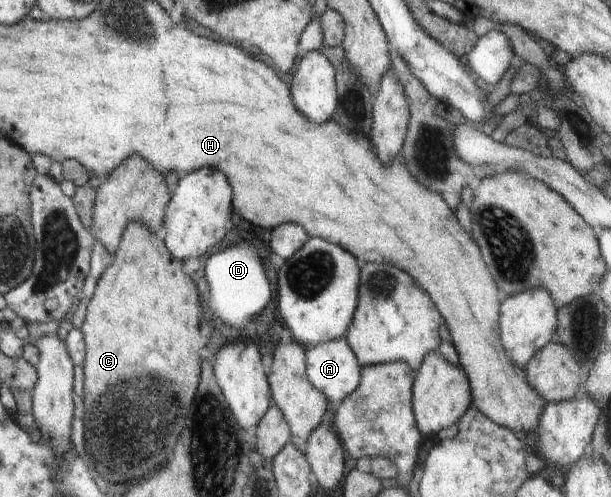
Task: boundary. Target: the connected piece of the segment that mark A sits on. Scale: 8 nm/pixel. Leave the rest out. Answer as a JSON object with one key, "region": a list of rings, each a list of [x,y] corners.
{"region":[[[345,337],[309,347],[306,353],[306,375],[328,403],[340,403],[360,385],[361,366],[349,348]]]}

